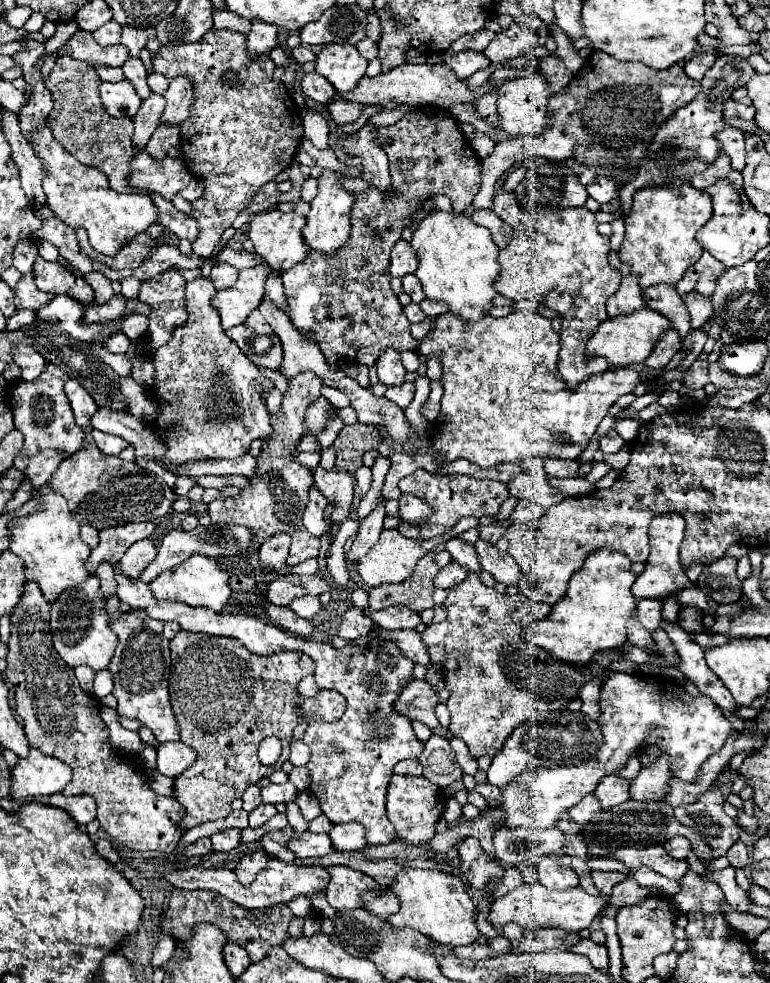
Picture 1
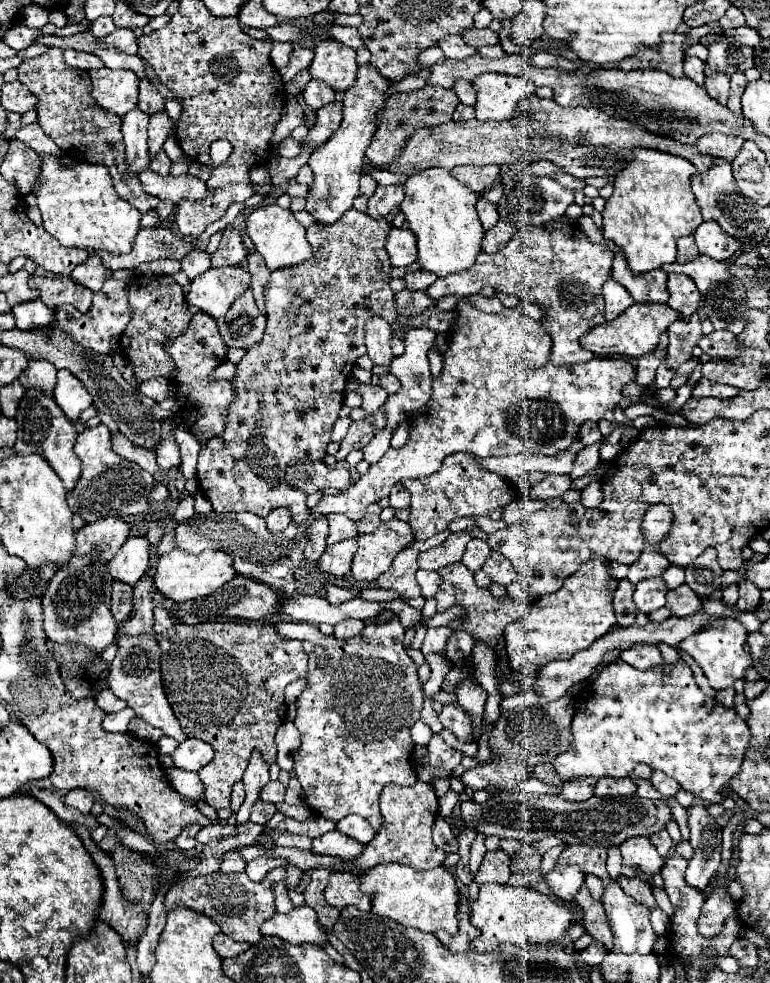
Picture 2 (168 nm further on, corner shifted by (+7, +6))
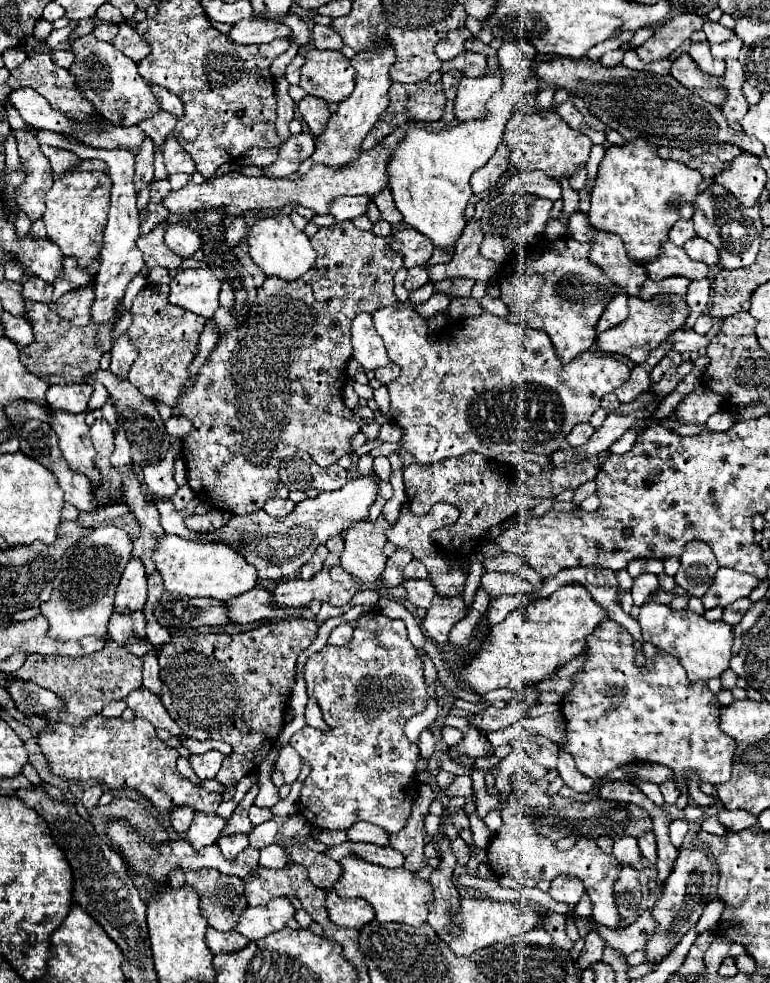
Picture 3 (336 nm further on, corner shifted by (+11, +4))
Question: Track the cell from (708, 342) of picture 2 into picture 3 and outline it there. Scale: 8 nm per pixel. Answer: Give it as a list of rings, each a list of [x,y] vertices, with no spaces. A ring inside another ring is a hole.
[[[678,329],[672,333],[672,351],[684,353],[684,351],[704,351],[708,347],[708,337],[698,335],[692,329]]]

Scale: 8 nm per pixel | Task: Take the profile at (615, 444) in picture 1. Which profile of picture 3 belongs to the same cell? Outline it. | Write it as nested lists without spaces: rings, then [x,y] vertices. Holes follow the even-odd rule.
[[[578,423],[566,437],[566,443],[572,445],[572,447],[582,447],[590,437],[592,437],[592,431],[596,431],[590,423]]]

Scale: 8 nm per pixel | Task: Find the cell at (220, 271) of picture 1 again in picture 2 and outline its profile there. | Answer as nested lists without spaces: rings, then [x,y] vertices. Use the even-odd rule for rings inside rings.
[[[226,229],[222,233],[222,241],[218,251],[212,255],[212,267],[226,267],[226,265],[240,265],[246,261],[248,249],[242,243],[242,237],[236,229]]]

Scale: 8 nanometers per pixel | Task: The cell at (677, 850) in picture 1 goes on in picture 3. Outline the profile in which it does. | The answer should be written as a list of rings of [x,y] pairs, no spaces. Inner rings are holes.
[[[654,833],[640,835],[640,839],[638,839],[638,847],[640,847],[642,855],[644,855],[650,863],[656,863],[656,839],[654,839]]]

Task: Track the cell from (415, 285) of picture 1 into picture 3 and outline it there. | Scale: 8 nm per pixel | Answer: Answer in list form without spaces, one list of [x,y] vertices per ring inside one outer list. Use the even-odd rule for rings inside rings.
[[[412,267],[412,269],[408,269],[408,277],[406,277],[406,283],[404,283],[404,287],[408,291],[414,291],[414,289],[426,285],[426,283],[428,283],[428,271],[424,267]]]

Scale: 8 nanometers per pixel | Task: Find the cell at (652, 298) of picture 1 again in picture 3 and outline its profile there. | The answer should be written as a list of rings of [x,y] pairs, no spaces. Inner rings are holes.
[[[592,227],[592,231],[594,231],[594,241],[590,243],[590,247],[592,247],[590,249],[590,261],[596,263],[610,281],[624,287],[628,291],[628,295],[638,295],[642,283],[648,279],[644,267],[638,265],[638,263],[632,263],[632,259],[628,259],[626,247],[624,247],[624,243],[618,235],[608,235],[606,231],[596,231],[594,227]]]

